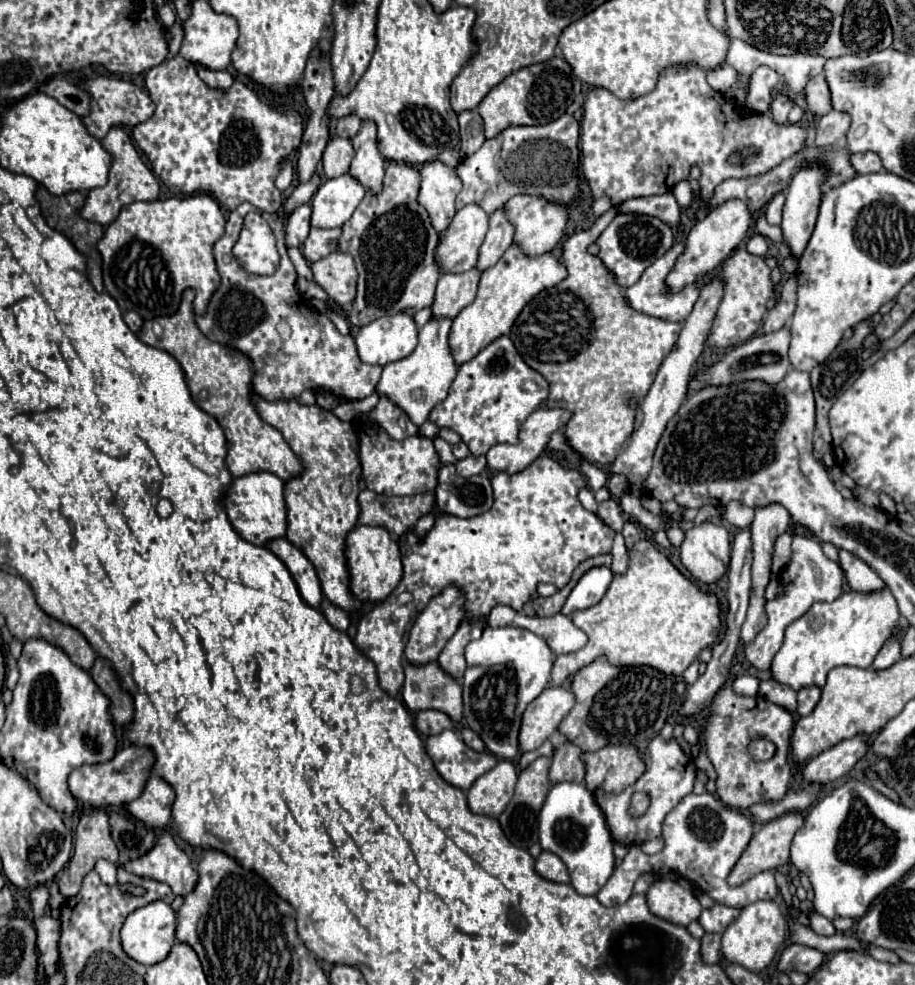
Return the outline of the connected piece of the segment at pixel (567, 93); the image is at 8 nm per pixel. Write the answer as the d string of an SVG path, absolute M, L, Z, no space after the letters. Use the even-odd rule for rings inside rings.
M554 57L548 63L524 67L512 75L508 75L500 85L496 85L478 105L478 111L484 119L486 139L496 137L510 125L546 125L558 117L562 117L568 109L568 99L574 93L580 93L580 81L572 73L570 65L562 61L562 57Z

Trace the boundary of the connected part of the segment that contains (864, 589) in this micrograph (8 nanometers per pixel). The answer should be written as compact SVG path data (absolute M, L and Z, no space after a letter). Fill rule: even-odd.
M840 551L840 567L846 573L846 583L850 589L858 589L860 593L870 593L870 589L882 589L886 585L874 569L870 569L862 559L854 557L852 553Z

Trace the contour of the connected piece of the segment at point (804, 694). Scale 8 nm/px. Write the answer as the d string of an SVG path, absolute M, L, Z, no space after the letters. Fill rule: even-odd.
M816 685L802 687L798 691L798 715L802 715L802 717L810 715L818 701L820 701L820 687L816 687Z

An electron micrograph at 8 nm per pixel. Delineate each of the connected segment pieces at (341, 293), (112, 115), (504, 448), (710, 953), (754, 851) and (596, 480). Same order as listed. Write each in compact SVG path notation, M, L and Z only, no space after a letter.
M334 251L328 257L312 263L312 273L316 283L328 293L332 301L340 307L352 305L356 297L356 265L348 253Z
M106 75L106 77L88 79L84 83L84 89L90 93L90 107L92 107L90 117L84 117L84 123L86 123L88 131L98 139L102 139L112 125L122 123L122 125L132 125L134 127L138 123L148 121L152 117L152 113L154 113L154 107L156 107L152 103L150 95L144 89L136 87L134 83L130 83L130 81L126 81L126 79L118 77L118 75Z
M542 407L538 413L530 415L530 421L526 421L526 429L522 429L522 441L516 445L502 443L494 445L490 453L486 455L488 459L488 469L496 471L506 471L506 473L520 473L526 469L538 455L546 449L550 435L564 429L572 413L568 409L548 409Z
M706 933L702 939L700 939L700 955L702 955L702 961L712 965L712 963L718 963L720 961L720 939L722 935L720 933Z
M788 813L788 815L782 815L766 825L762 825L750 839L748 847L744 849L744 853L740 855L738 863L732 867L730 875L728 875L728 885L730 887L738 887L742 885L744 881L748 881L750 877L754 877L756 873L762 873L762 871L768 871L768 869L778 869L782 867L784 863L790 861L790 841L794 837L794 833L800 829L802 825L802 815L800 813Z
M586 460L580 461L580 470L587 480L587 485L592 491L596 492L598 489L606 485L609 474L599 469L594 463Z

